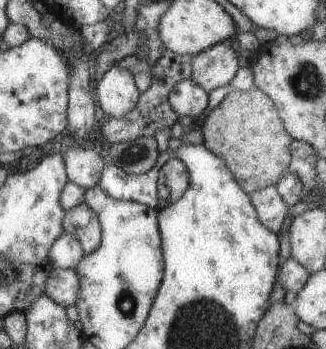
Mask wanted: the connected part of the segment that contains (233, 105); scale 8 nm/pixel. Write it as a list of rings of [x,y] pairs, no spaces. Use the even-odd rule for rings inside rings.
[[[255,87],[247,91],[232,89],[203,119],[202,125],[199,128],[202,131],[202,144],[211,153],[218,155],[224,161],[227,169],[246,194],[268,185],[275,186],[282,178],[287,165],[289,165],[290,143],[292,139],[281,123],[277,108],[274,106],[271,98]]]

